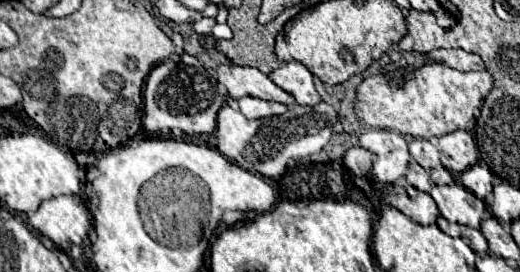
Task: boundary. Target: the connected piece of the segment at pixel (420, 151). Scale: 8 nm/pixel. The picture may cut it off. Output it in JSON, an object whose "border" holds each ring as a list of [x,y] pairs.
{"border":[[[415,139],[409,143],[409,153],[413,155],[413,159],[423,167],[423,169],[435,169],[441,167],[439,161],[439,149],[427,141],[427,139]]]}

